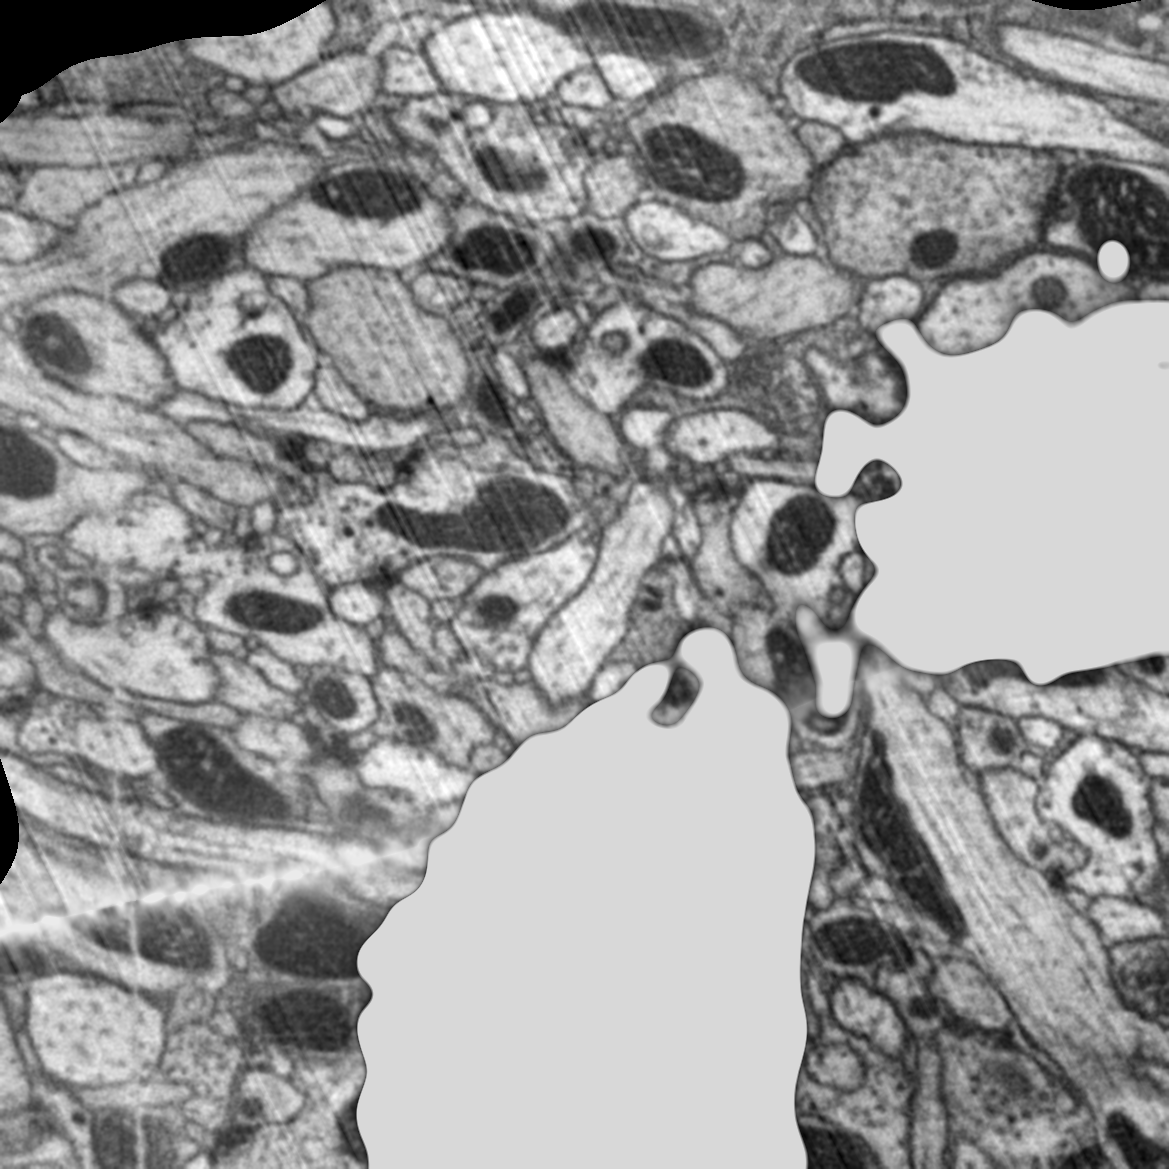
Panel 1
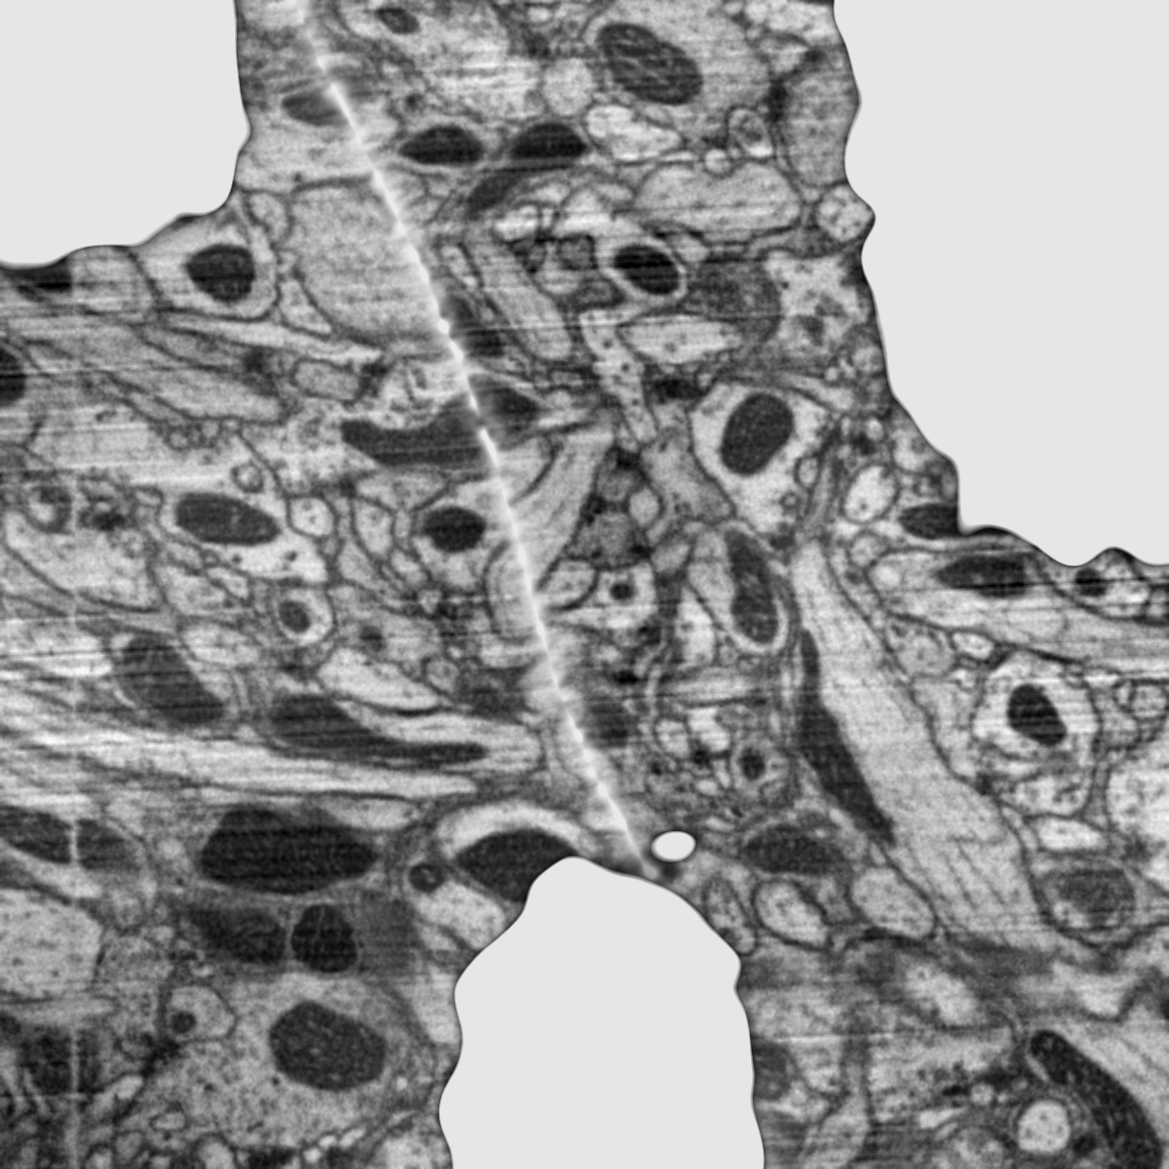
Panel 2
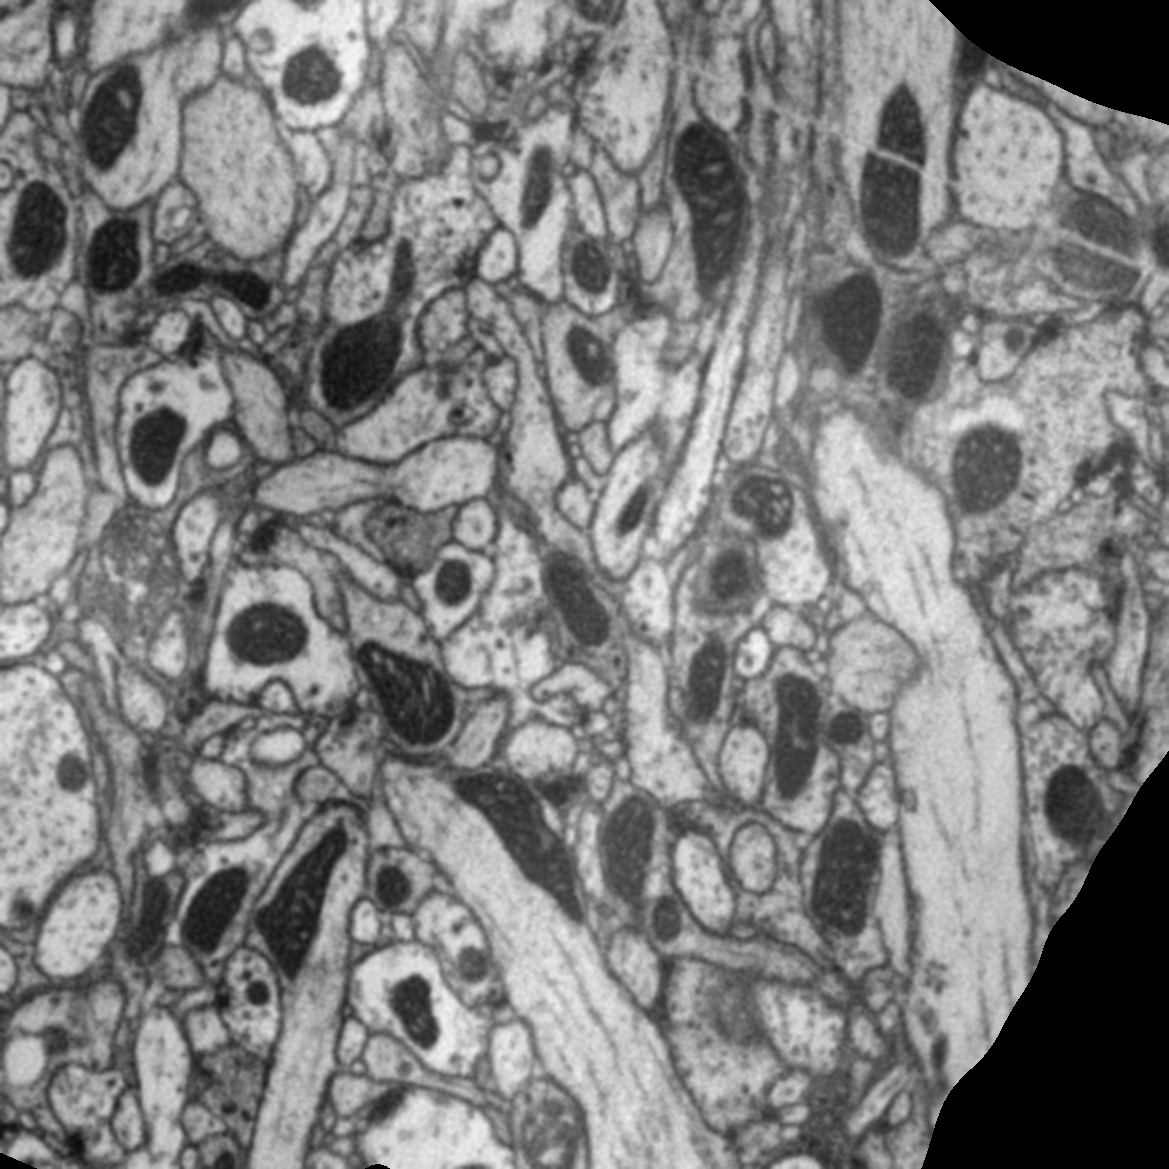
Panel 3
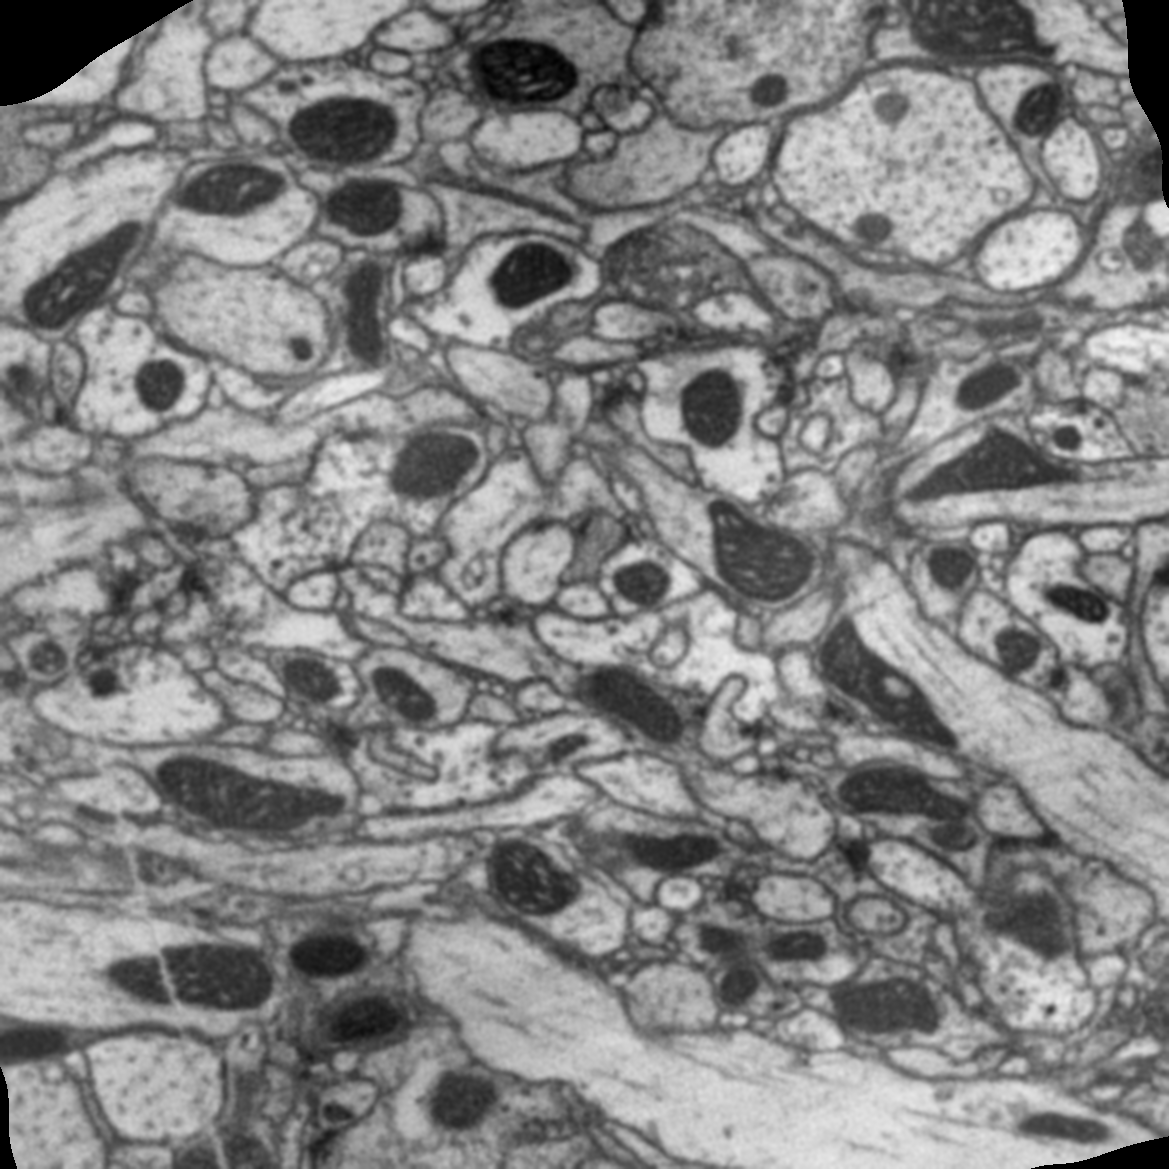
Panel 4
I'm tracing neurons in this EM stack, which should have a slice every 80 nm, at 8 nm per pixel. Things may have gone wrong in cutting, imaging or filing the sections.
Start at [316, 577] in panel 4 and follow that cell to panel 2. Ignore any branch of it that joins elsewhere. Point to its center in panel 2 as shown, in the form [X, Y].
[312, 515]

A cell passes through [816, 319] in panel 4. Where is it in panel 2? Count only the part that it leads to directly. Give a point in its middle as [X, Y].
[868, 358]

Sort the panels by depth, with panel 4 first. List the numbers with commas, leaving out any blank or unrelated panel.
4, 3, 1, 2

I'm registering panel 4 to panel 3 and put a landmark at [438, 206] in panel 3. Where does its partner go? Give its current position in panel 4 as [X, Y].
[267, 525]

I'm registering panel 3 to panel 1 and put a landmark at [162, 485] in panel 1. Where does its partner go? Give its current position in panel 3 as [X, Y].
[462, 26]

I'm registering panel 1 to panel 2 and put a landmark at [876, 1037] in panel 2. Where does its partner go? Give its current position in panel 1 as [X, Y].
[949, 1125]

